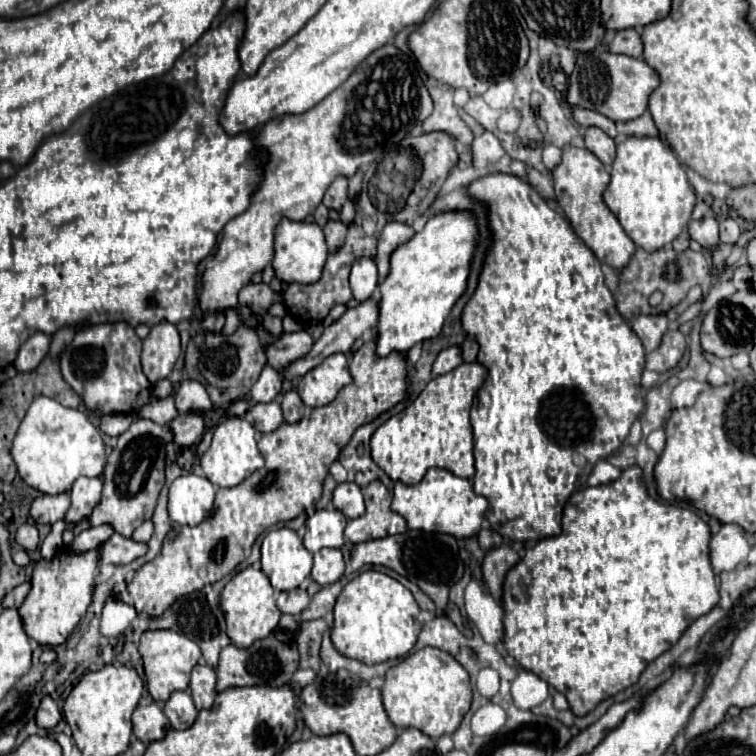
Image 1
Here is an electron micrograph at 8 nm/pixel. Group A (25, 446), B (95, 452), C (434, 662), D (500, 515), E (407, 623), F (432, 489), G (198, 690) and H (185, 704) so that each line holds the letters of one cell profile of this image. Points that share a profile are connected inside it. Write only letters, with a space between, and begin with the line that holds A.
A B
C
D
E
F
G
H

